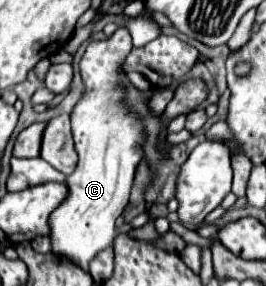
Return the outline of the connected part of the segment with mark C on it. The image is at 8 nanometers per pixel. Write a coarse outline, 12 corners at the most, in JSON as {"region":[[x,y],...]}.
{"region":[[130,32],[90,42],[80,162],[50,252],[84,270],[120,234],[144,132],[122,104]]}

